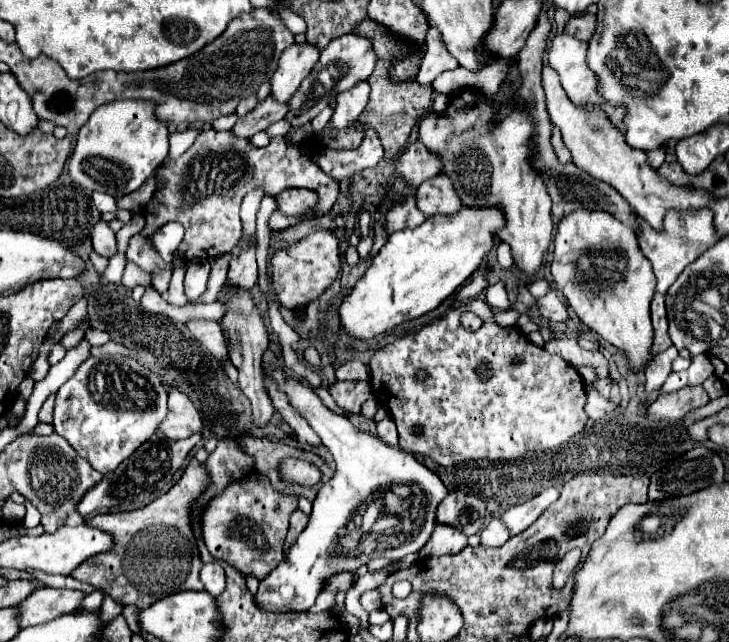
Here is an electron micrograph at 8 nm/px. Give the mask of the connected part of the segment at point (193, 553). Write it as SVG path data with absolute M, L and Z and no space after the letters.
M192 459L180 481L150 505L136 511L106 513L88 519L88 525L104 529L112 535L114 547L86 559L80 567L76 567L76 571L72 571L72 577L78 581L94 583L122 607L136 605L140 609L146 609L158 599L174 595L176 591L202 591L204 587L198 579L202 561L190 529L190 505L206 487L208 473L204 471L202 463L196 463L196 459Z

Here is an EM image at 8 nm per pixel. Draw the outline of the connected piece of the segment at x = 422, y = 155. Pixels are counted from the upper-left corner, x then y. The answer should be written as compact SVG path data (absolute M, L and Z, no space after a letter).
M420 141L410 143L396 161L396 177L404 179L412 187L418 187L426 179L438 175L438 171L440 171L440 159L428 155L428 149Z

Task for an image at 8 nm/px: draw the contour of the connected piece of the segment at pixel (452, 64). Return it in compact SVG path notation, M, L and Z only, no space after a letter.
M434 25L428 29L426 43L428 43L428 53L422 61L418 75L416 75L418 83L432 83L442 71L458 67L458 61L448 53L448 49Z

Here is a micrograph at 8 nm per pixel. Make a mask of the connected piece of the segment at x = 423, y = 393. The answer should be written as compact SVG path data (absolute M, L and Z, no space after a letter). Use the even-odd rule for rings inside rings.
M474 299L474 301L466 303L466 305L460 305L458 309L448 311L446 317L442 317L440 321L434 321L434 323L426 325L420 333L402 337L402 339L398 339L398 341L394 341L392 345L386 345L386 347L382 347L382 349L376 351L376 355L374 355L372 361L370 361L370 367L372 367L372 385L374 385L376 395L380 397L382 405L384 405L386 409L390 409L392 419L394 419L396 425L398 425L398 437L400 437L400 447L402 447L402 449L406 449L406 451L410 451L410 453L416 453L416 455L422 455L422 457L430 457L430 459L434 459L438 465L452 467L452 465L456 465L456 463L460 463L460 461L468 461L468 459L522 457L526 451L546 451L546 449L552 449L552 447L558 447L558 445L566 443L570 437L574 437L576 433L584 431L584 425L586 425L586 421L588 421L588 415L586 415L586 411L584 411L586 389L584 389L584 381L582 381L580 373L578 373L572 365L564 363L562 357L550 355L546 349L532 345L532 343L528 341L528 337L526 337L520 329L514 329L514 327L498 327L498 325L494 325L490 319L492 319L492 309L490 309L484 301ZM464 311L476 313L476 315L484 321L484 325L482 325L478 331L464 329L462 323L460 323L460 315L462 315ZM484 361L486 361L486 371L480 373L478 367L480 367ZM418 369L426 369L426 371L428 371L428 379L422 381L422 383L416 381L416 377L414 377ZM414 427L420 427L422 433L420 433L420 435L414 433Z

